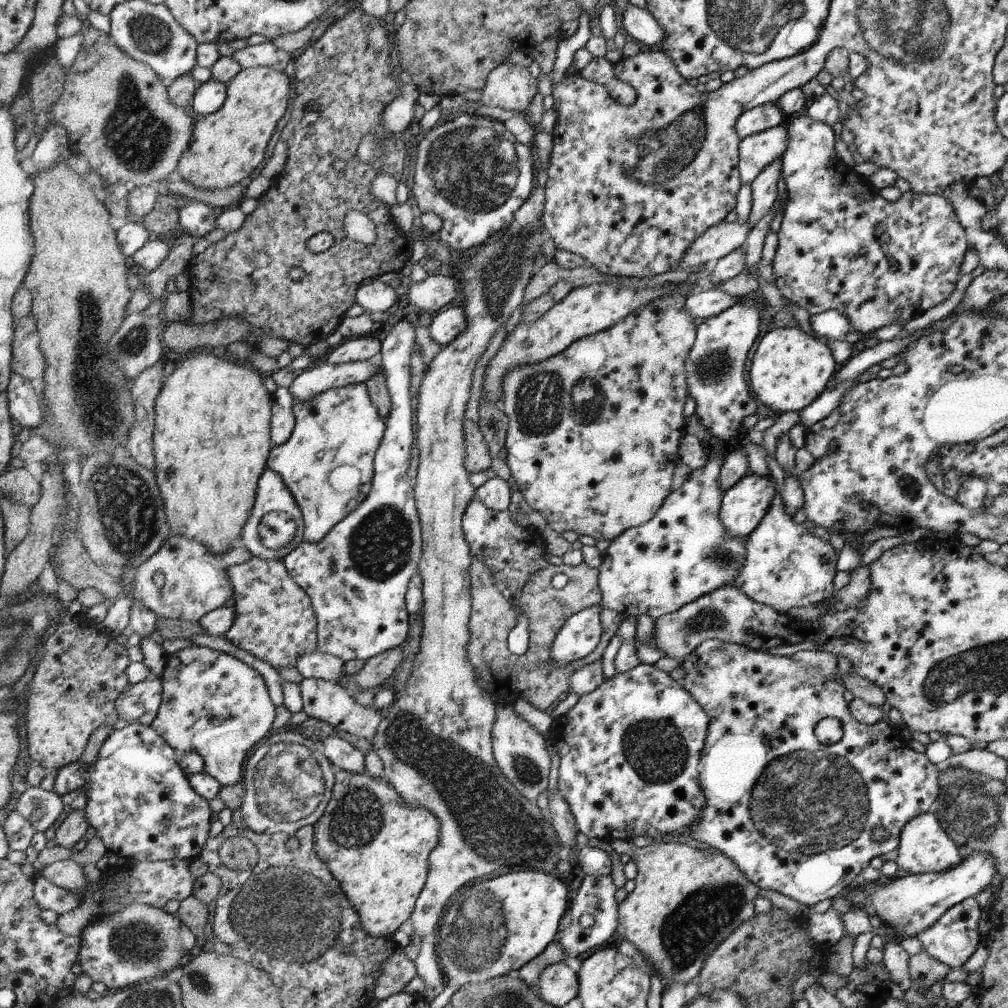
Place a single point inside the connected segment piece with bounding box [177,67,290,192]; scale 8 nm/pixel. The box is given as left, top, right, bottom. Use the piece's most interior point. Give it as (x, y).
(230, 144)

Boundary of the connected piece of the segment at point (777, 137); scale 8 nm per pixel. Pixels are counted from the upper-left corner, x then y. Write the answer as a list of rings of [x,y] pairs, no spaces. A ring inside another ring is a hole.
[[[788,122],[767,131],[748,135],[739,144],[739,173],[742,185],[751,185],[754,179],[775,160],[781,159],[788,146]]]

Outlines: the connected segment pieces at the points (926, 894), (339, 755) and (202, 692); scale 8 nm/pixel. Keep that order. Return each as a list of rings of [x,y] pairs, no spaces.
[[[972,853],[969,857],[955,867],[939,873],[918,873],[917,875],[908,875],[899,873],[896,876],[889,878],[890,882],[886,884],[878,883],[880,880],[872,881],[863,887],[860,881],[857,887],[852,888],[845,898],[851,902],[854,909],[868,909],[869,916],[876,914],[880,918],[882,924],[892,926],[902,938],[908,936],[918,936],[920,933],[927,931],[942,915],[948,910],[962,902],[964,899],[975,897],[976,894],[985,890],[986,886],[990,885],[994,874],[998,873],[998,862],[991,856],[991,853]]]
[[[329,736],[320,747],[336,770],[364,773],[365,755],[350,742],[337,736]]]
[[[191,647],[180,649],[180,652],[202,652],[202,658],[194,658],[186,664],[186,660],[180,660],[178,656],[168,658],[166,670],[160,676],[163,683],[162,706],[156,715],[152,728],[156,729],[160,736],[164,737],[172,748],[182,754],[186,751],[196,751],[204,759],[204,771],[213,776],[221,786],[231,787],[242,781],[242,766],[248,756],[248,752],[261,742],[262,738],[270,732],[274,722],[274,703],[268,696],[268,688],[257,670],[246,666],[232,655],[210,648],[199,647],[192,650]]]

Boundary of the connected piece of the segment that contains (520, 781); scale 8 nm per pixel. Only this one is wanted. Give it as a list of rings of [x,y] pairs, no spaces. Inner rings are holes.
[[[498,702],[498,719],[495,720],[495,728],[492,735],[494,755],[497,764],[503,771],[503,775],[528,800],[536,798],[540,792],[548,788],[548,772],[550,772],[550,754],[546,750],[544,736],[534,730],[530,723],[522,719],[514,711],[512,705]]]

